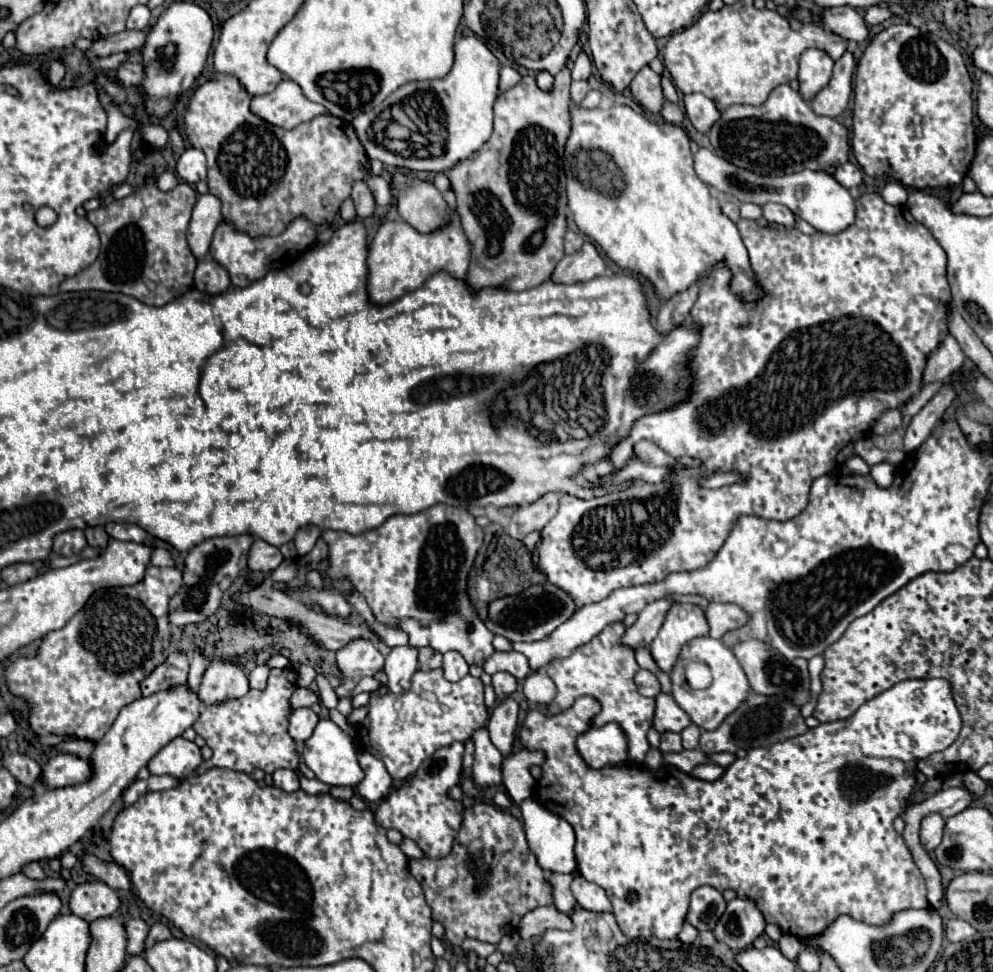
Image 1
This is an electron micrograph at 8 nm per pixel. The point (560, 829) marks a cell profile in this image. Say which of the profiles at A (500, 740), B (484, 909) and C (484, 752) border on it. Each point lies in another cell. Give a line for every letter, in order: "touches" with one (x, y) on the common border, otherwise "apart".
A: apart
B: touches (530, 849)
C: apart

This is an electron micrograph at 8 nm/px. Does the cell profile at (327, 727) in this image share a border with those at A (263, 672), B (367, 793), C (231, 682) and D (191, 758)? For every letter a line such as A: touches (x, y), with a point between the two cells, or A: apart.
A: apart
B: touches (360, 768)
C: apart
D: apart

